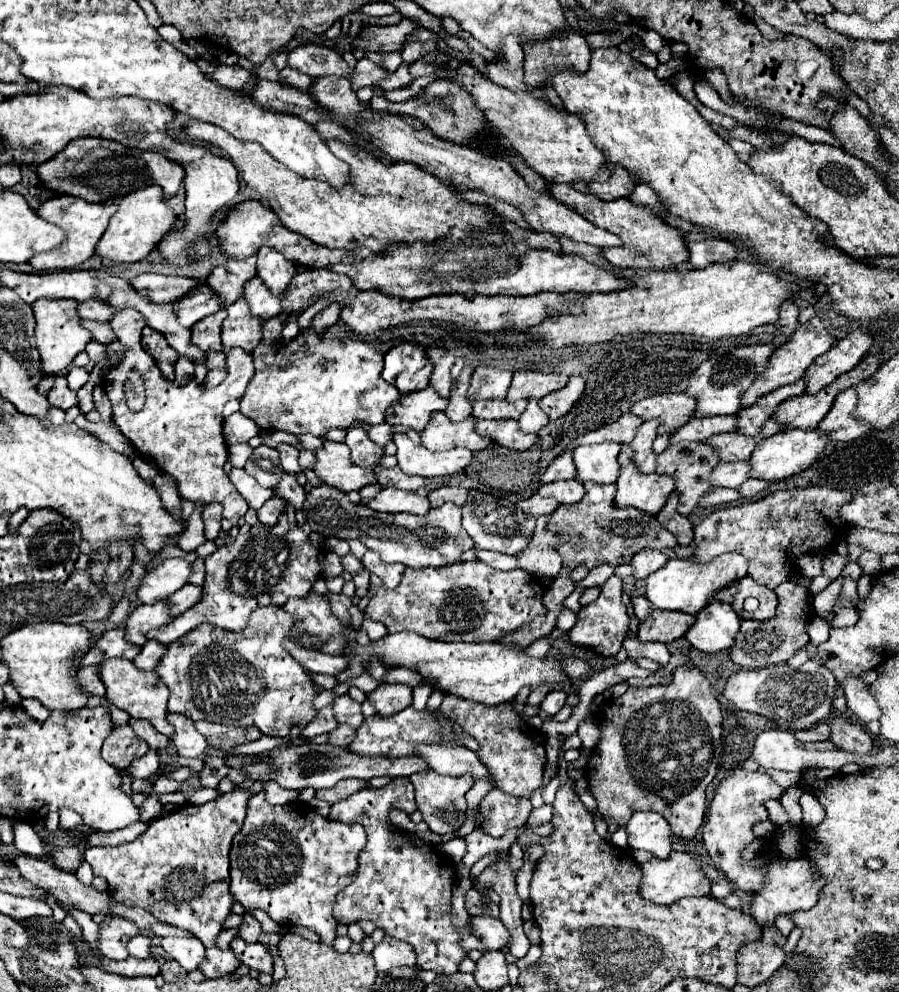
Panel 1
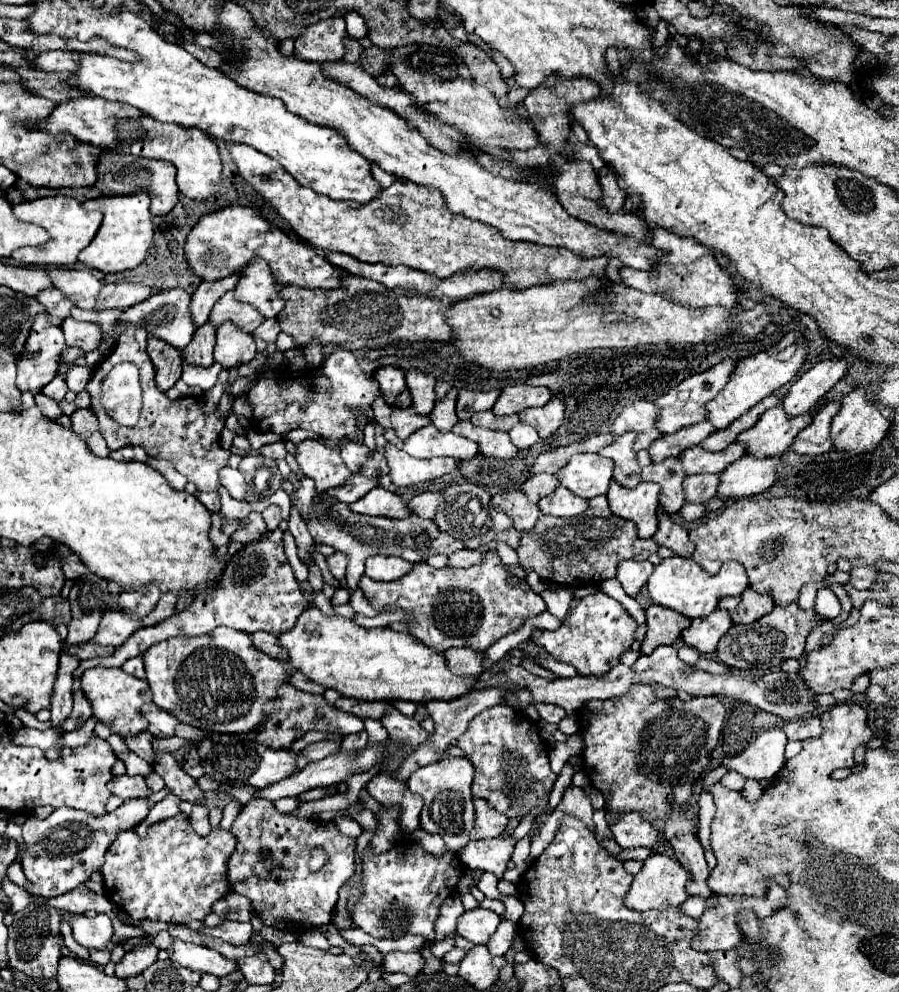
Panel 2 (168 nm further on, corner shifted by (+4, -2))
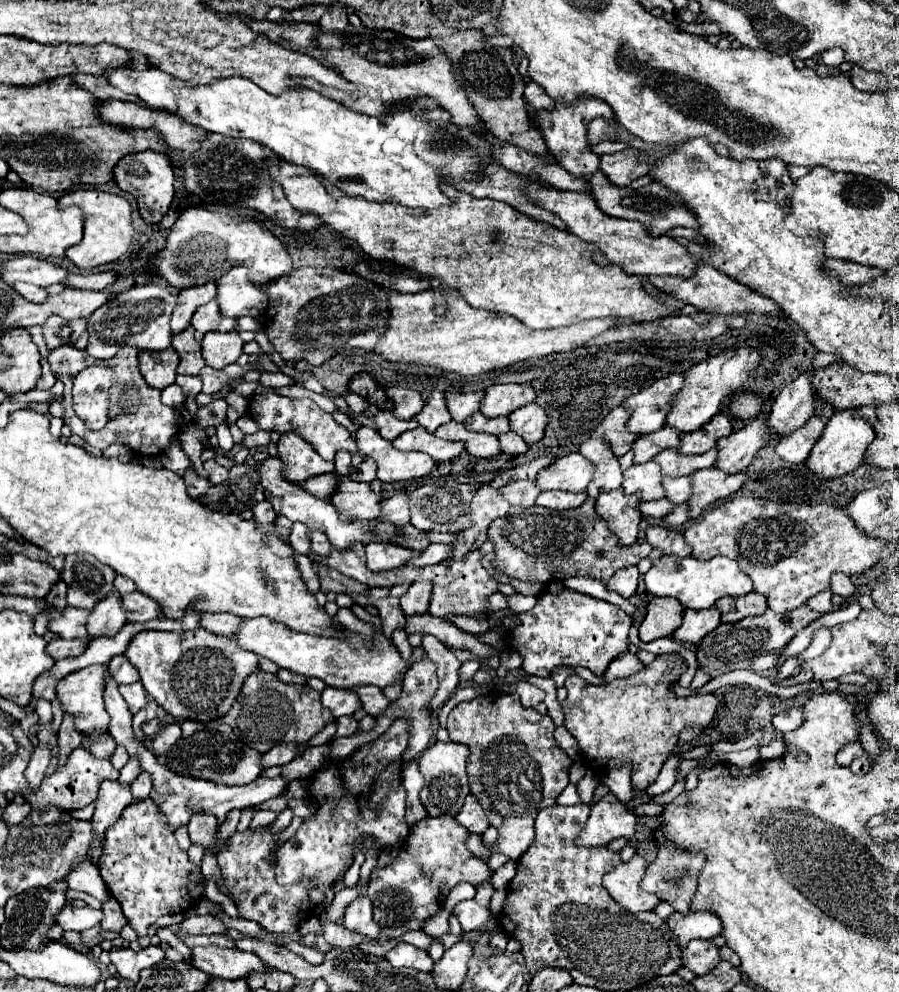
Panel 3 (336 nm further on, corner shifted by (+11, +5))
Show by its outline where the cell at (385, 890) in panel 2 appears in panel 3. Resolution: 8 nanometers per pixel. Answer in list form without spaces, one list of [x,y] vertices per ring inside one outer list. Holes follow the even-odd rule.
[[[450,816],[424,818],[418,822],[402,846],[400,856],[390,866],[372,874],[368,894],[350,902],[342,918],[344,928],[380,942],[400,938],[408,930],[422,930],[424,922],[440,910],[442,898],[446,898],[458,882],[470,882],[472,886],[488,882],[492,870],[486,860],[468,850],[468,836],[470,832]]]

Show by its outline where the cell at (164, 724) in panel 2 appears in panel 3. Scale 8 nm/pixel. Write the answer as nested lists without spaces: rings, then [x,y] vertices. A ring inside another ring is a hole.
[[[136,682],[136,684],[126,684],[126,686],[120,686],[120,694],[122,698],[126,700],[128,708],[132,714],[136,714],[138,710],[142,710],[148,702],[146,698],[146,690],[142,686],[142,682]]]

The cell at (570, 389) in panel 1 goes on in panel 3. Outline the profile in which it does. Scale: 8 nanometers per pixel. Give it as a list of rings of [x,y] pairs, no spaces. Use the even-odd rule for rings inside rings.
[[[538,404],[522,406],[522,408],[514,410],[508,418],[510,418],[510,430],[514,430],[518,436],[522,436],[528,446],[542,440],[548,418],[546,418],[546,412]]]

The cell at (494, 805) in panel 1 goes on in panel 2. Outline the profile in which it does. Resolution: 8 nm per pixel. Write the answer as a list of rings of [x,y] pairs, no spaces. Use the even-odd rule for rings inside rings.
[[[475,797],[473,805],[475,805],[475,823],[473,823],[471,839],[491,839],[507,829],[509,817],[497,811],[489,801]]]

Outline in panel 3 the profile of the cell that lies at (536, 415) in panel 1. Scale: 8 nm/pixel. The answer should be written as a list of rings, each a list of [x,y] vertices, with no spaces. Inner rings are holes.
[[[506,432],[500,438],[500,452],[508,454],[508,456],[520,456],[528,450],[528,446],[524,444],[524,440],[516,434],[516,432]]]

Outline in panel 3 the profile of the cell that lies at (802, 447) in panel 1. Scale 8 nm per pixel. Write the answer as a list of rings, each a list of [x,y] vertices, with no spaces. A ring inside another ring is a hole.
[[[704,468],[704,470],[692,472],[690,478],[692,478],[692,494],[688,500],[688,512],[692,520],[692,518],[698,518],[708,504],[734,494],[742,486],[746,474],[744,472],[726,474],[718,468]]]

